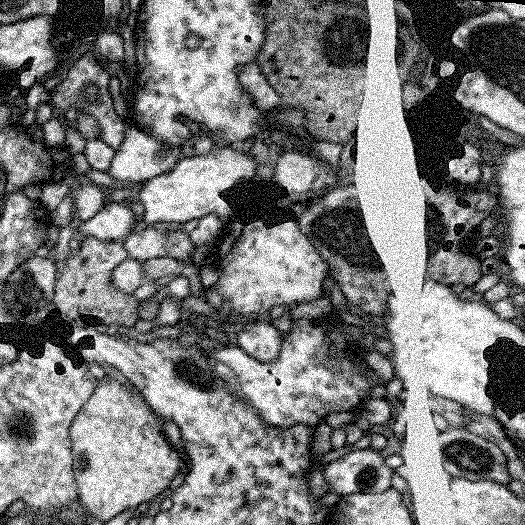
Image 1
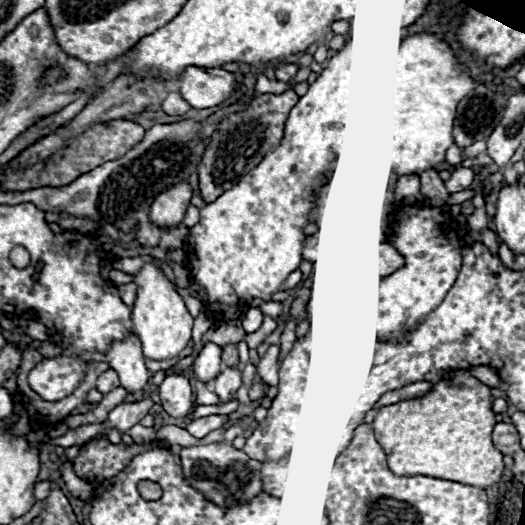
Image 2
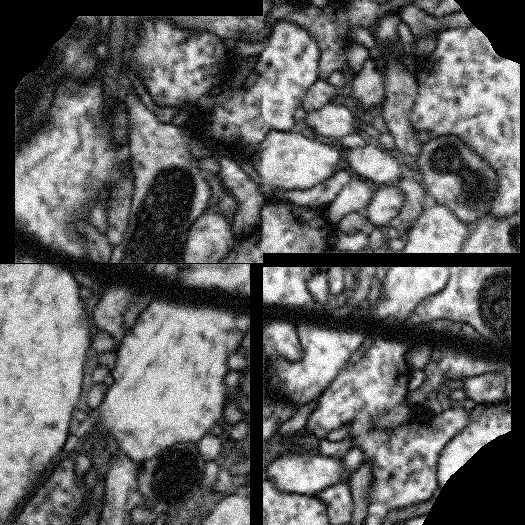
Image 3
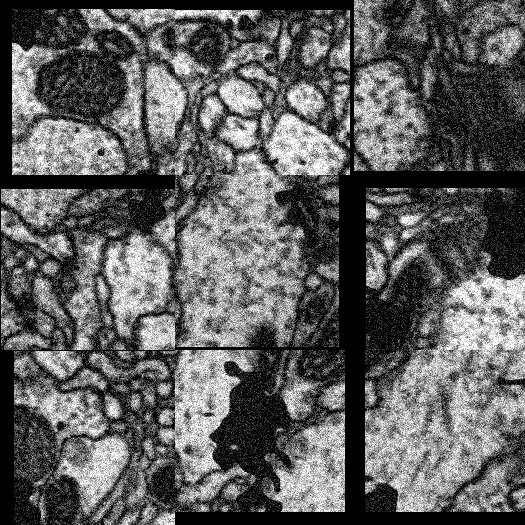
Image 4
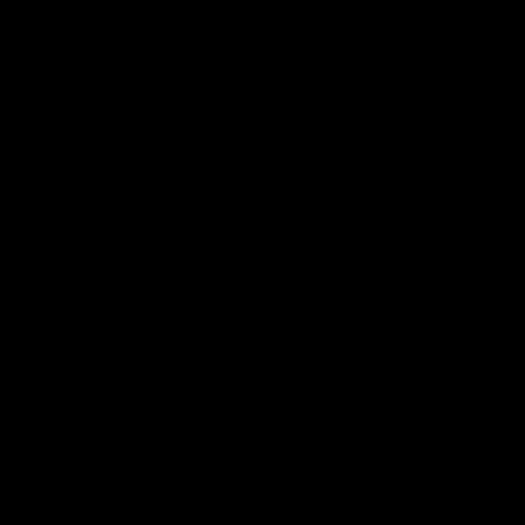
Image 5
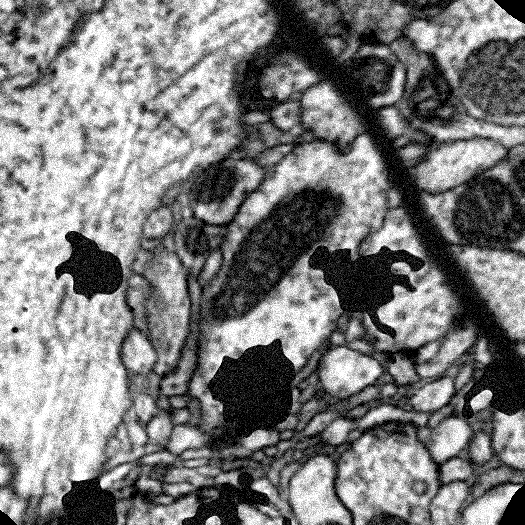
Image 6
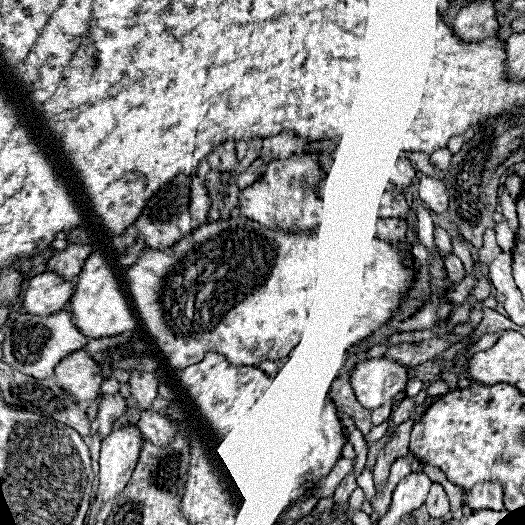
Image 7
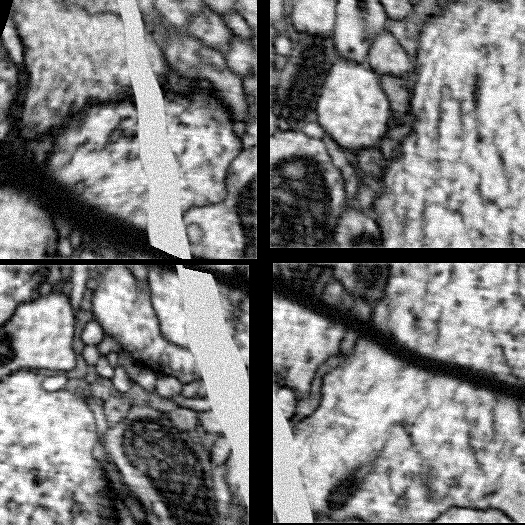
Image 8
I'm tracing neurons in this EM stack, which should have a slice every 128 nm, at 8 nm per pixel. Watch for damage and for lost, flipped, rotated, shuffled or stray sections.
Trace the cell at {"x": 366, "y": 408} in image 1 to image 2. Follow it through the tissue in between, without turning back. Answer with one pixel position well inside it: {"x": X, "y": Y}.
{"x": 461, "y": 177}

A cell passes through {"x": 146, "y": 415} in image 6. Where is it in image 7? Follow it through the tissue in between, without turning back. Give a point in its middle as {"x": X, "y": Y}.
{"x": 421, "y": 161}

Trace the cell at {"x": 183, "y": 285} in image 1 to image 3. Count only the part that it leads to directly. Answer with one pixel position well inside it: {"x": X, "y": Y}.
{"x": 317, "y": 285}

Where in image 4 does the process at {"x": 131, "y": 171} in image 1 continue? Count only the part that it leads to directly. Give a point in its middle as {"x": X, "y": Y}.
{"x": 307, "y": 101}

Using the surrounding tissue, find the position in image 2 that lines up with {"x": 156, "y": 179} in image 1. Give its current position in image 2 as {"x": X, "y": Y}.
{"x": 148, "y": 334}

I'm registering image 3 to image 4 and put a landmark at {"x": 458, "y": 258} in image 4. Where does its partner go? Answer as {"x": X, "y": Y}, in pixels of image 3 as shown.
{"x": 157, "y": 156}

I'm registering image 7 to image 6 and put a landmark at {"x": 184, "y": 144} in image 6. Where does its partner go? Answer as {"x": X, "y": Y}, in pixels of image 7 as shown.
{"x": 137, "y": 160}

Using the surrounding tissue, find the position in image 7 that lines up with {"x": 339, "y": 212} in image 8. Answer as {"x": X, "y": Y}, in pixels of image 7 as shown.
{"x": 152, "y": 258}

